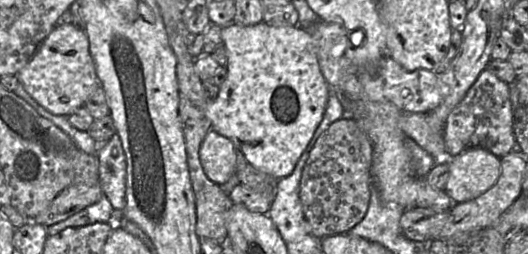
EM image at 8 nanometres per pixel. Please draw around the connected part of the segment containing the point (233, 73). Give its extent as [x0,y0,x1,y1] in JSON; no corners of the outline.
[165,21,329,181]

